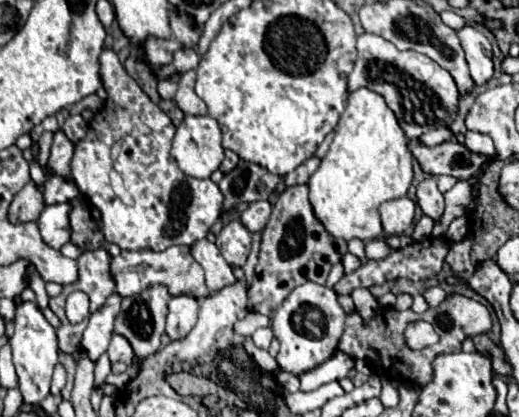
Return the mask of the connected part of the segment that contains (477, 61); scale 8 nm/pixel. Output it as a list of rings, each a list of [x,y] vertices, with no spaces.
[[[464,25],[456,33],[458,33],[458,39],[466,53],[466,61],[468,61],[474,83],[476,85],[486,83],[494,73],[492,47],[490,47],[488,37],[482,31],[478,31],[478,27],[474,27],[474,25]]]

